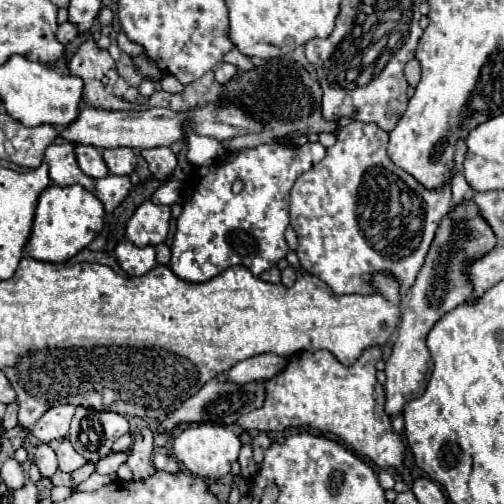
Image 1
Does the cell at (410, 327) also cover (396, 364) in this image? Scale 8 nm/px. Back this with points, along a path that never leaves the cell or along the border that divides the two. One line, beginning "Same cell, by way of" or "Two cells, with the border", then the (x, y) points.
Same cell, by way of (405, 346)

